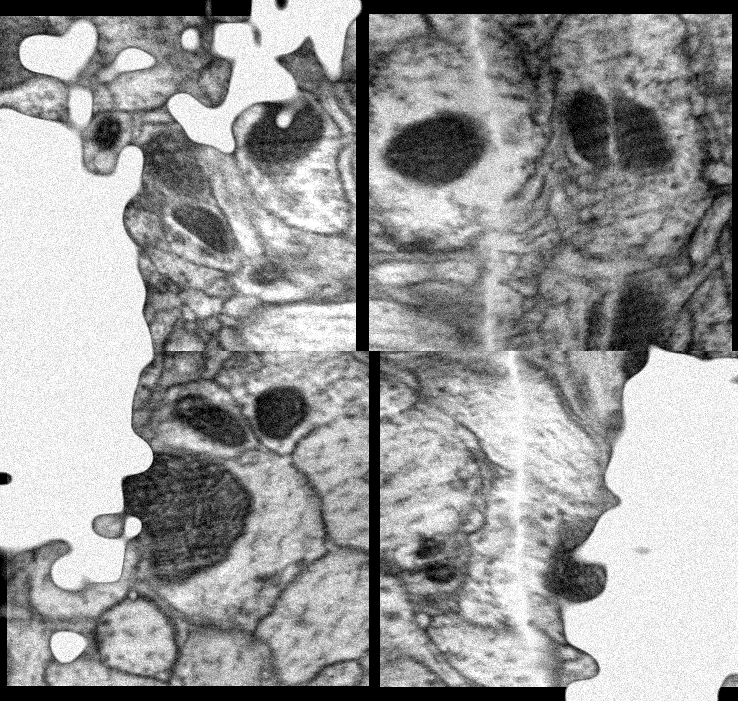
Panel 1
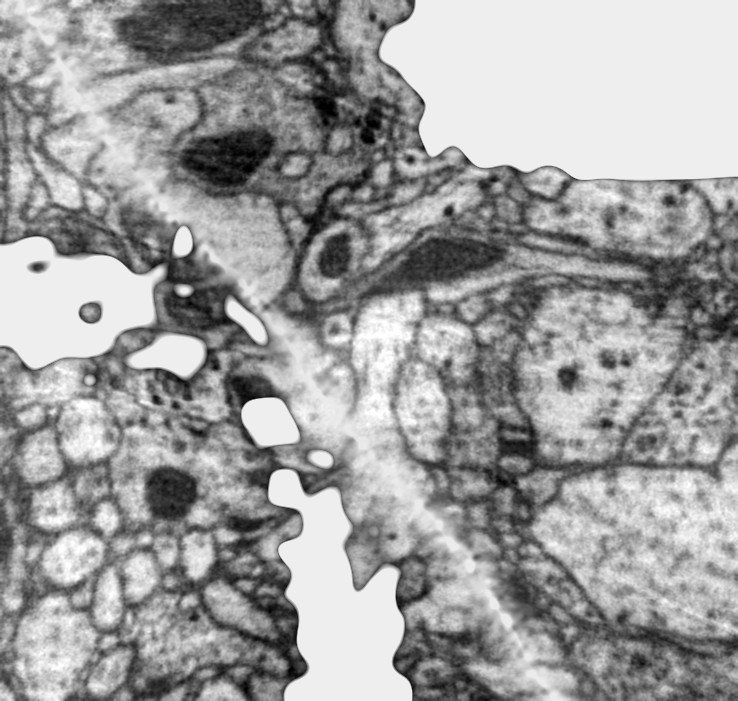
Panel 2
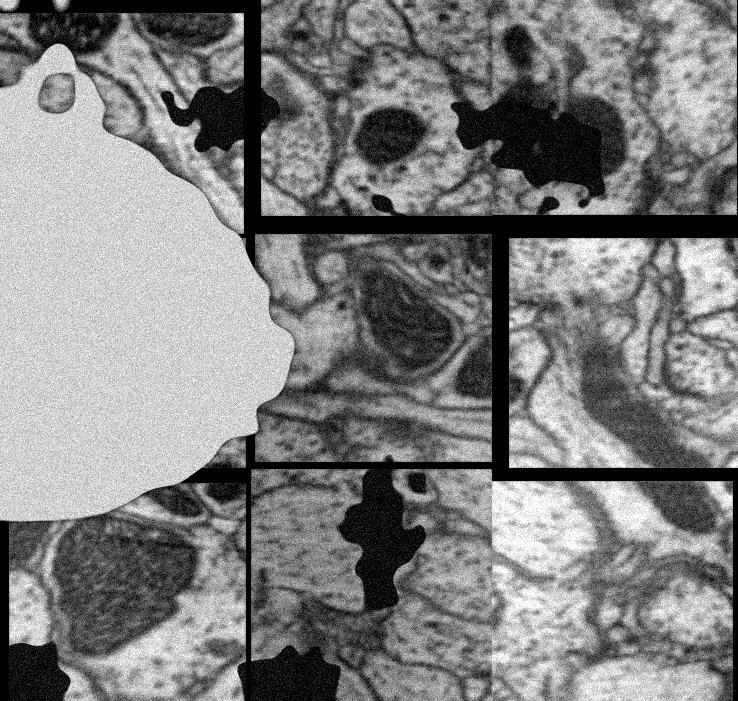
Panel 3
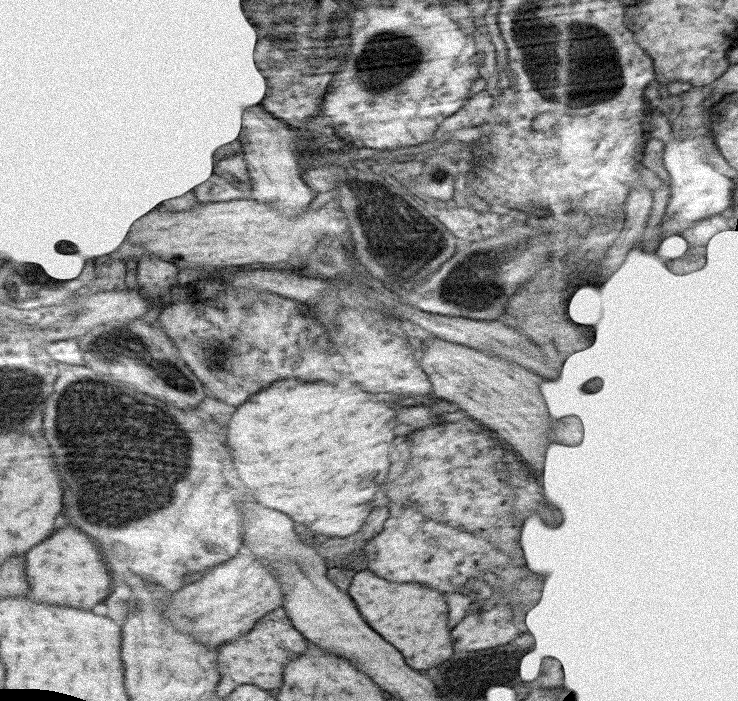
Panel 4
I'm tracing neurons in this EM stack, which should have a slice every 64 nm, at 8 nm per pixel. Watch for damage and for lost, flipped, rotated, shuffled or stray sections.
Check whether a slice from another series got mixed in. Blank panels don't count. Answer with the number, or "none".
2

